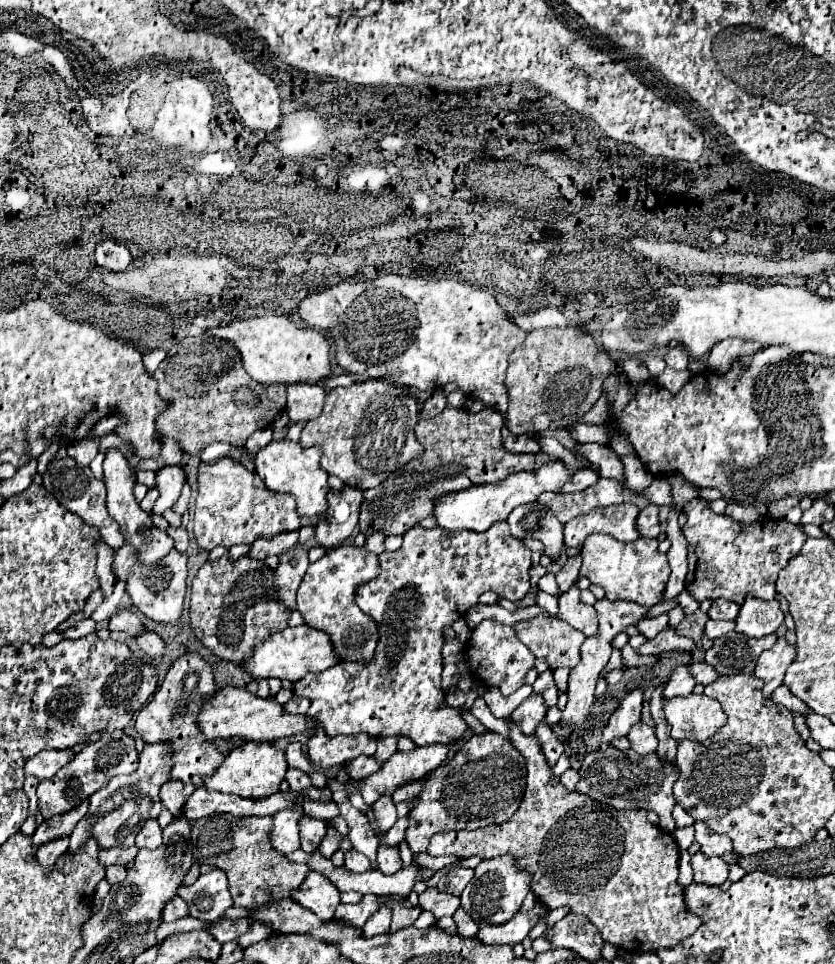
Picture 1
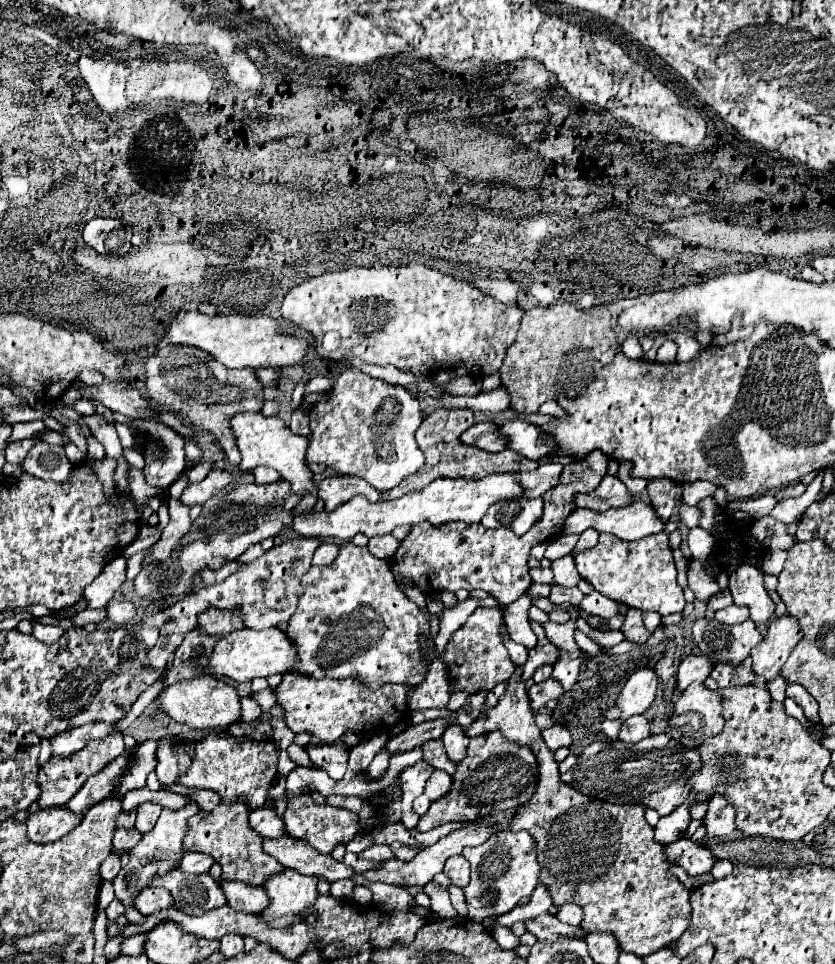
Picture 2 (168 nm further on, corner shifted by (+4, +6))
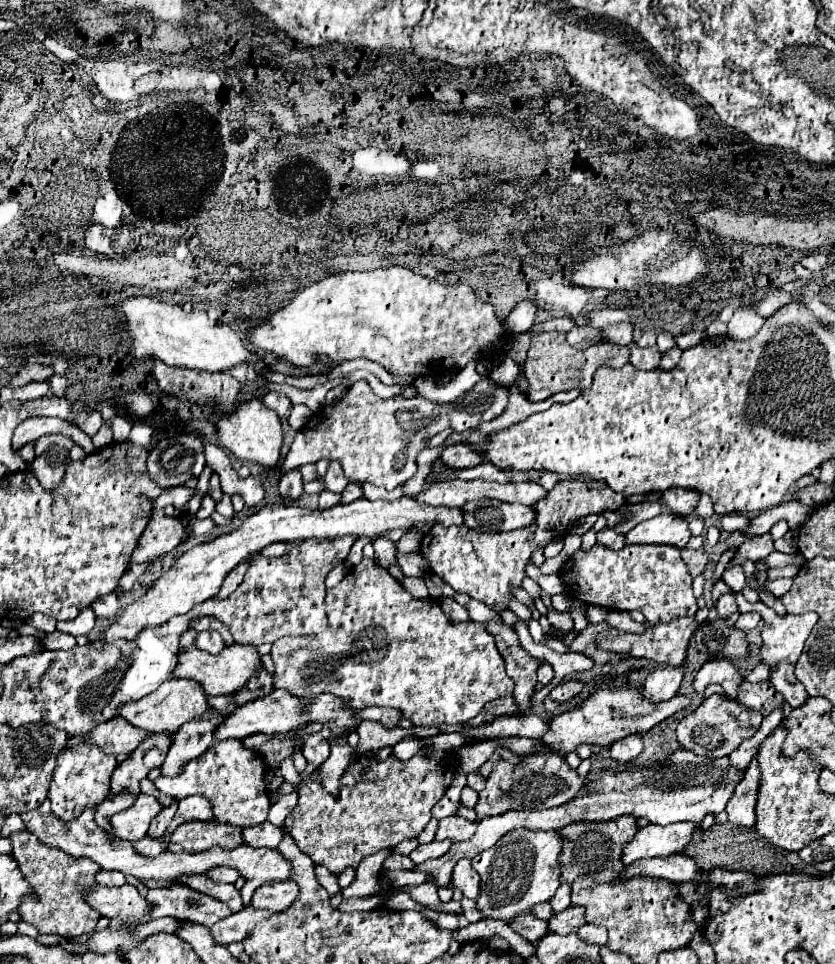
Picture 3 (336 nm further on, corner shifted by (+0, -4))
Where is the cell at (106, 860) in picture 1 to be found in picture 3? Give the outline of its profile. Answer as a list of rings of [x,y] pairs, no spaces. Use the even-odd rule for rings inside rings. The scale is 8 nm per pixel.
[[[149,836],[133,842],[133,848],[135,848],[137,854],[149,856],[149,858],[151,858],[151,856],[159,856],[159,854],[163,852],[163,844],[161,844],[159,840],[155,840],[155,838],[149,838]]]

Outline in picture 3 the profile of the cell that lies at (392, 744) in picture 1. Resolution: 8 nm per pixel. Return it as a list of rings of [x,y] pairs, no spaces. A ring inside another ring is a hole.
[[[405,576],[405,578],[401,578],[399,582],[401,582],[401,586],[403,586],[405,590],[409,590],[409,594],[411,594],[413,598],[421,598],[421,600],[429,598],[424,577]]]

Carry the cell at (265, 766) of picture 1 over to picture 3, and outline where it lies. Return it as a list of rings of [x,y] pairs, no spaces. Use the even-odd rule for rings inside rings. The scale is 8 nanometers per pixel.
[[[223,740],[211,746],[203,756],[195,758],[179,778],[163,778],[155,780],[155,786],[161,794],[173,796],[177,800],[199,794],[205,796],[213,804],[213,814],[217,822],[233,824],[233,826],[257,826],[267,820],[267,810],[271,806],[269,792],[265,784],[265,776],[269,766],[263,756],[255,750],[243,746],[241,740]]]

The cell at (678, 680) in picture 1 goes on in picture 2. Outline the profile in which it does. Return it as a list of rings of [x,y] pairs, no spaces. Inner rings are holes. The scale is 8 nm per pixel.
[[[687,656],[687,658],[683,658],[683,662],[679,666],[679,674],[677,674],[679,692],[683,692],[693,682],[705,682],[711,674],[711,668],[713,668],[713,662],[707,656]]]

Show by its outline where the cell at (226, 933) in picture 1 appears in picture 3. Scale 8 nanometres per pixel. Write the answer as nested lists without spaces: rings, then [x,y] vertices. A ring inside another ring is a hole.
[[[271,880],[255,890],[251,906],[261,910],[271,910],[271,912],[283,912],[297,900],[297,896],[299,896],[297,882]]]

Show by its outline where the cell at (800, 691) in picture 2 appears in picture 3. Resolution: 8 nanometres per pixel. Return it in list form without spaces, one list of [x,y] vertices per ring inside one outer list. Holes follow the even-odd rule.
[[[789,662],[779,664],[779,666],[771,672],[769,680],[771,680],[771,684],[775,686],[775,690],[783,694],[783,698],[785,698],[787,704],[791,704],[793,708],[799,708],[799,706],[803,706],[803,704],[807,702],[809,696],[807,696],[803,684],[795,678],[793,668],[795,668],[795,666],[789,664]]]

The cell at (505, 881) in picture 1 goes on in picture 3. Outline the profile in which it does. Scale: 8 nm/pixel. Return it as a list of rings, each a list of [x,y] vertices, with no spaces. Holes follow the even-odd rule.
[[[513,830],[511,834],[505,834],[491,850],[477,854],[473,858],[473,868],[481,876],[481,890],[477,898],[477,910],[481,916],[511,922],[517,914],[531,910],[539,902],[547,902],[559,888],[559,850],[561,834],[555,830]]]

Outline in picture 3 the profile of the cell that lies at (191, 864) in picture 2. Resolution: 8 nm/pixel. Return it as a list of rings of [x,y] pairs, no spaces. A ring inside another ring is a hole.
[[[215,866],[211,870],[205,872],[205,876],[213,882],[235,882],[239,878],[239,872],[233,868],[225,868],[225,866]]]

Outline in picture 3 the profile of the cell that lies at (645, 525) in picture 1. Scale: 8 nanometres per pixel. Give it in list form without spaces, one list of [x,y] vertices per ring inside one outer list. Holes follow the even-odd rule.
[[[671,488],[661,492],[661,504],[665,504],[673,514],[685,518],[691,516],[695,506],[697,506],[699,494],[695,494],[695,490],[679,490],[679,488]]]

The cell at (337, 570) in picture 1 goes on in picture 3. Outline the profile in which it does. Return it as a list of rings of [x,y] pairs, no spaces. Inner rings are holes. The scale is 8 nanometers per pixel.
[[[363,558],[357,566],[349,568],[349,572],[345,574],[345,578],[335,586],[329,588],[325,594],[325,604],[327,604],[327,616],[329,616],[329,628],[321,634],[315,636],[287,636],[287,638],[279,638],[273,644],[271,650],[271,658],[275,662],[275,688],[285,688],[291,694],[301,694],[301,698],[315,698],[321,692],[329,692],[341,698],[347,698],[351,702],[351,706],[355,706],[355,710],[361,708],[369,708],[369,706],[389,706],[389,708],[397,708],[403,712],[405,718],[409,718],[415,726],[433,726],[433,724],[461,724],[469,718],[473,718],[475,714],[479,714],[479,710],[497,698],[503,698],[507,694],[513,694],[515,682],[505,674],[505,666],[503,666],[503,658],[495,646],[495,638],[491,632],[487,632],[483,622],[461,622],[455,624],[451,622],[445,612],[439,606],[439,600],[415,600],[411,598],[411,594],[407,594],[401,584],[389,574],[389,570],[381,568],[373,558]]]

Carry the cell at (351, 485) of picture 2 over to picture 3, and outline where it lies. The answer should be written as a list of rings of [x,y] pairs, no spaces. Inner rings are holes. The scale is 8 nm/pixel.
[[[329,462],[329,468],[327,468],[323,482],[325,482],[325,490],[335,492],[335,494],[343,492],[343,488],[347,486],[347,478],[345,478],[345,474],[337,462]]]

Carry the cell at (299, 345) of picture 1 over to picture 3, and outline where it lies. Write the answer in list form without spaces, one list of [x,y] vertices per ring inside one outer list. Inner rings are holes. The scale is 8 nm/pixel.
[[[147,296],[127,298],[121,302],[123,320],[127,320],[125,330],[133,338],[131,354],[135,358],[155,358],[171,366],[185,366],[185,368],[199,368],[199,370],[231,370],[237,364],[257,364],[261,358],[245,346],[245,340],[239,336],[237,330],[229,326],[211,324],[207,312],[185,312],[181,306],[155,302]]]

